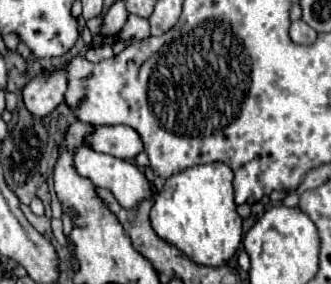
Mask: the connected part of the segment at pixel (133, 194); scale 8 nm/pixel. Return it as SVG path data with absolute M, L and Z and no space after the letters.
M81 147L77 149L75 153L75 167L79 171L79 175L83 177L89 177L97 187L103 187L103 189L109 189L115 199L119 201L119 205L123 205L125 209L131 209L135 207L139 201L145 201L145 199L151 199L155 195L155 189L151 185L151 181L145 177L145 173L131 161L123 161L123 159L117 159L113 155L105 155L105 153L97 153L89 147Z

